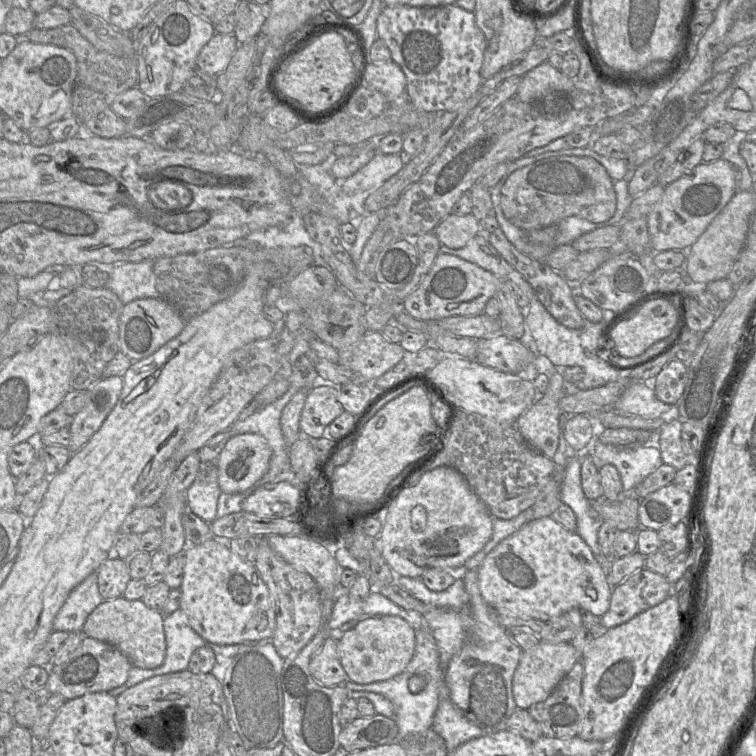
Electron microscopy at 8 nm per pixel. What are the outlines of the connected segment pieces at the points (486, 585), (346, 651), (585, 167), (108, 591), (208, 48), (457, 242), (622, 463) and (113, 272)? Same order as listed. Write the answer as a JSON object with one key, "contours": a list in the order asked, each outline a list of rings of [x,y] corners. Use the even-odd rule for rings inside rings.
{"contours":[[[[552,517],[530,521],[504,539],[486,556],[478,567],[478,573],[483,599],[501,616],[548,622],[573,608],[579,608],[602,617],[611,603],[612,587],[590,547],[577,532],[567,530]]],[[[373,616],[359,619],[357,625],[337,641],[340,663],[348,679],[357,684],[388,680],[400,674],[412,659],[415,630],[398,616]]],[[[553,156],[548,157],[510,174],[501,188],[500,206],[505,217],[524,231],[542,229],[570,216],[579,216],[593,223],[609,220],[616,210],[614,181],[606,169],[591,157]]],[[[119,557],[106,559],[97,569],[98,590],[104,600],[121,597],[130,579],[128,561]]],[[[216,32],[197,57],[198,69],[216,77],[225,70],[239,44],[234,34]]],[[[451,213],[433,232],[442,245],[459,249],[477,235],[479,228],[480,225],[472,213],[467,215]]],[[[588,415],[592,436],[588,444],[577,451],[579,457],[590,456],[597,469],[606,464],[614,465],[620,475],[623,491],[635,489],[663,461],[655,445],[604,444],[599,436],[606,429],[597,416]]],[[[141,261],[112,264],[90,262],[86,264],[95,265],[99,270],[106,271],[109,274],[109,280],[105,287],[113,291],[123,304],[127,304],[137,299],[160,297],[160,294],[156,289],[153,262],[154,261]]]]}

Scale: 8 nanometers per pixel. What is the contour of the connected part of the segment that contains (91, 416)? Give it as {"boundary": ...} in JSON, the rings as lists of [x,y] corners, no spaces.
{"boundary":[[[123,377],[101,378],[86,390],[83,408],[72,417],[69,425],[70,452],[76,453],[98,431],[117,403],[123,387]]]}

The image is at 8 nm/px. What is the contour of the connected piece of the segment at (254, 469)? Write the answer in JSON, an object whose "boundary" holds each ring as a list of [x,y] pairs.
{"boundary":[[[255,433],[229,438],[216,460],[218,485],[222,493],[242,493],[268,470],[272,450],[266,439]]]}

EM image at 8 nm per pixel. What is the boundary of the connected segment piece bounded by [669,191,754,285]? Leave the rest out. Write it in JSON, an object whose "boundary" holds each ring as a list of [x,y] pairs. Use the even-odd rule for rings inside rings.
{"boundary":[[[737,191],[689,249],[669,250],[684,253],[684,274],[690,283],[706,285],[727,277],[744,247],[753,209],[754,200],[751,191]]]}

